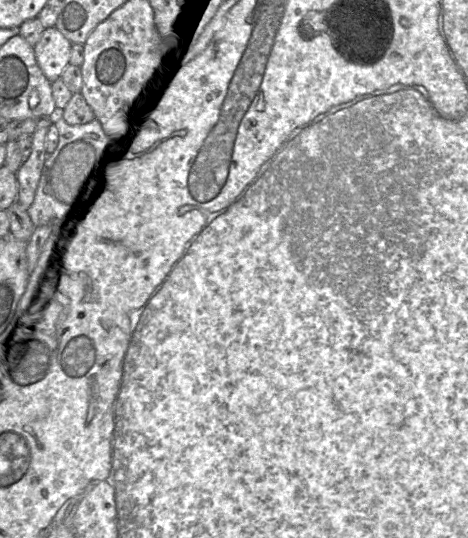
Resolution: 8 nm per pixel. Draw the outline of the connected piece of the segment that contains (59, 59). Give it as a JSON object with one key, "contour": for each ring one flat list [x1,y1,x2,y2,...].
{"contour":[[54,26,46,28,34,46,37,63,50,82,60,78,70,64,72,44]]}

